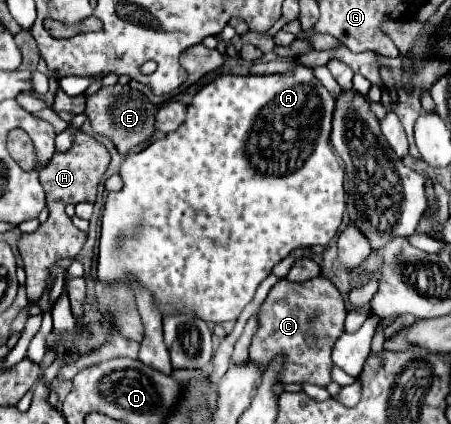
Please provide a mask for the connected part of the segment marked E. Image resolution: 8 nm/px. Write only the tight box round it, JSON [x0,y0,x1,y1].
[86,85,158,155]

